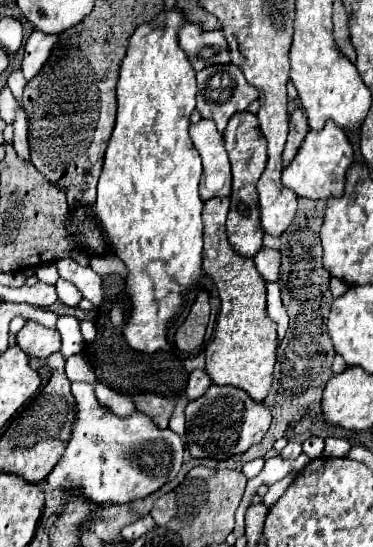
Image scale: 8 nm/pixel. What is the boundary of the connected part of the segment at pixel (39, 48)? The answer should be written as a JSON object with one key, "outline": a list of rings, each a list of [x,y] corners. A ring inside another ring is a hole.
{"outline":[[[34,31],[30,35],[22,59],[22,73],[28,81],[36,77],[36,73],[40,73],[40,69],[44,67],[56,45],[58,45],[58,35],[46,35],[42,31]]]}

